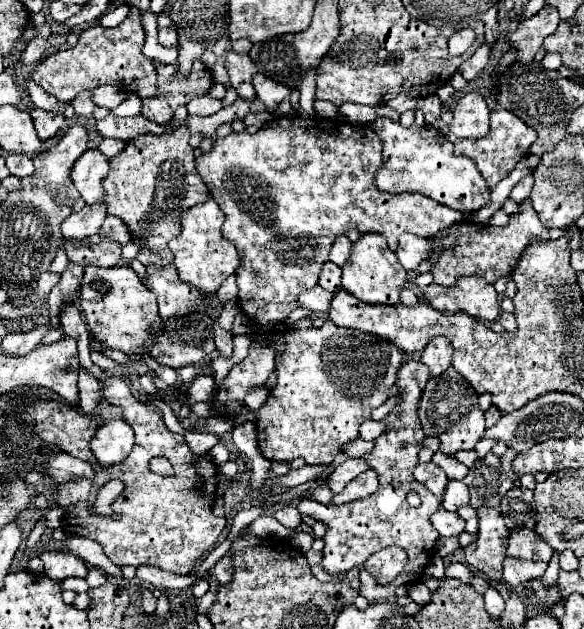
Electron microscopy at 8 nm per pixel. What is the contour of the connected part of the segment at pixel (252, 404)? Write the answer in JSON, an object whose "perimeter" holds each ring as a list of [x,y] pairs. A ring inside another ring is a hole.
{"perimeter":[[[254,388],[254,392],[248,392],[246,396],[246,406],[250,408],[250,414],[248,414],[248,422],[256,422],[256,410],[266,402],[268,398],[268,390],[266,388]]]}

